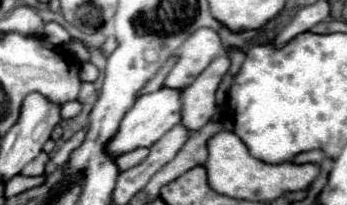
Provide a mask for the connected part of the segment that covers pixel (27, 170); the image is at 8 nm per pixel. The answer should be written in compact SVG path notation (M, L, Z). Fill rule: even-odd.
M41 152L33 162L29 162L29 164L21 170L21 174L23 174L23 176L41 176L43 170L45 170L47 160L49 160L49 156L47 156L45 152Z

